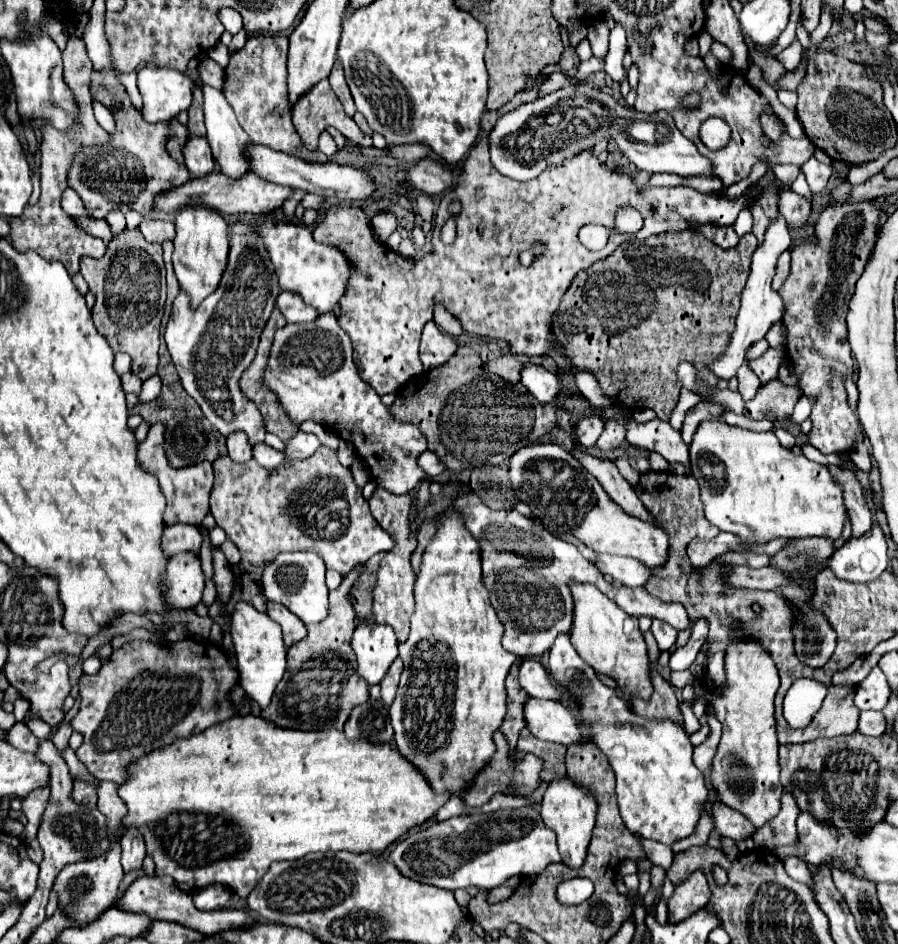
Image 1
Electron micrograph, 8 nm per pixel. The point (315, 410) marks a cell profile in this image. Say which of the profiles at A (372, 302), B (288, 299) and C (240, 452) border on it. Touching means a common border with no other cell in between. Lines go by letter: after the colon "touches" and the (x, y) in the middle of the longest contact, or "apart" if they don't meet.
A: touches (353, 356)
B: touches (304, 321)
C: apart

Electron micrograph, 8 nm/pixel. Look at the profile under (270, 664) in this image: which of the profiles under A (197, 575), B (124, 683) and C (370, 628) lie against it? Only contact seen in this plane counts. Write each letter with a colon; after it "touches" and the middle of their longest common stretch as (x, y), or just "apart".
A: apart
B: touches (238, 675)
C: apart

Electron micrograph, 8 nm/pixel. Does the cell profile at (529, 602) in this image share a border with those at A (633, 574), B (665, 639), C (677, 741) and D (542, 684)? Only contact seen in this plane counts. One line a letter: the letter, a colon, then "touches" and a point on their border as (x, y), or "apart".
A: touches (601, 572)
B: touches (667, 623)
C: touches (556, 637)
D: touches (529, 657)

